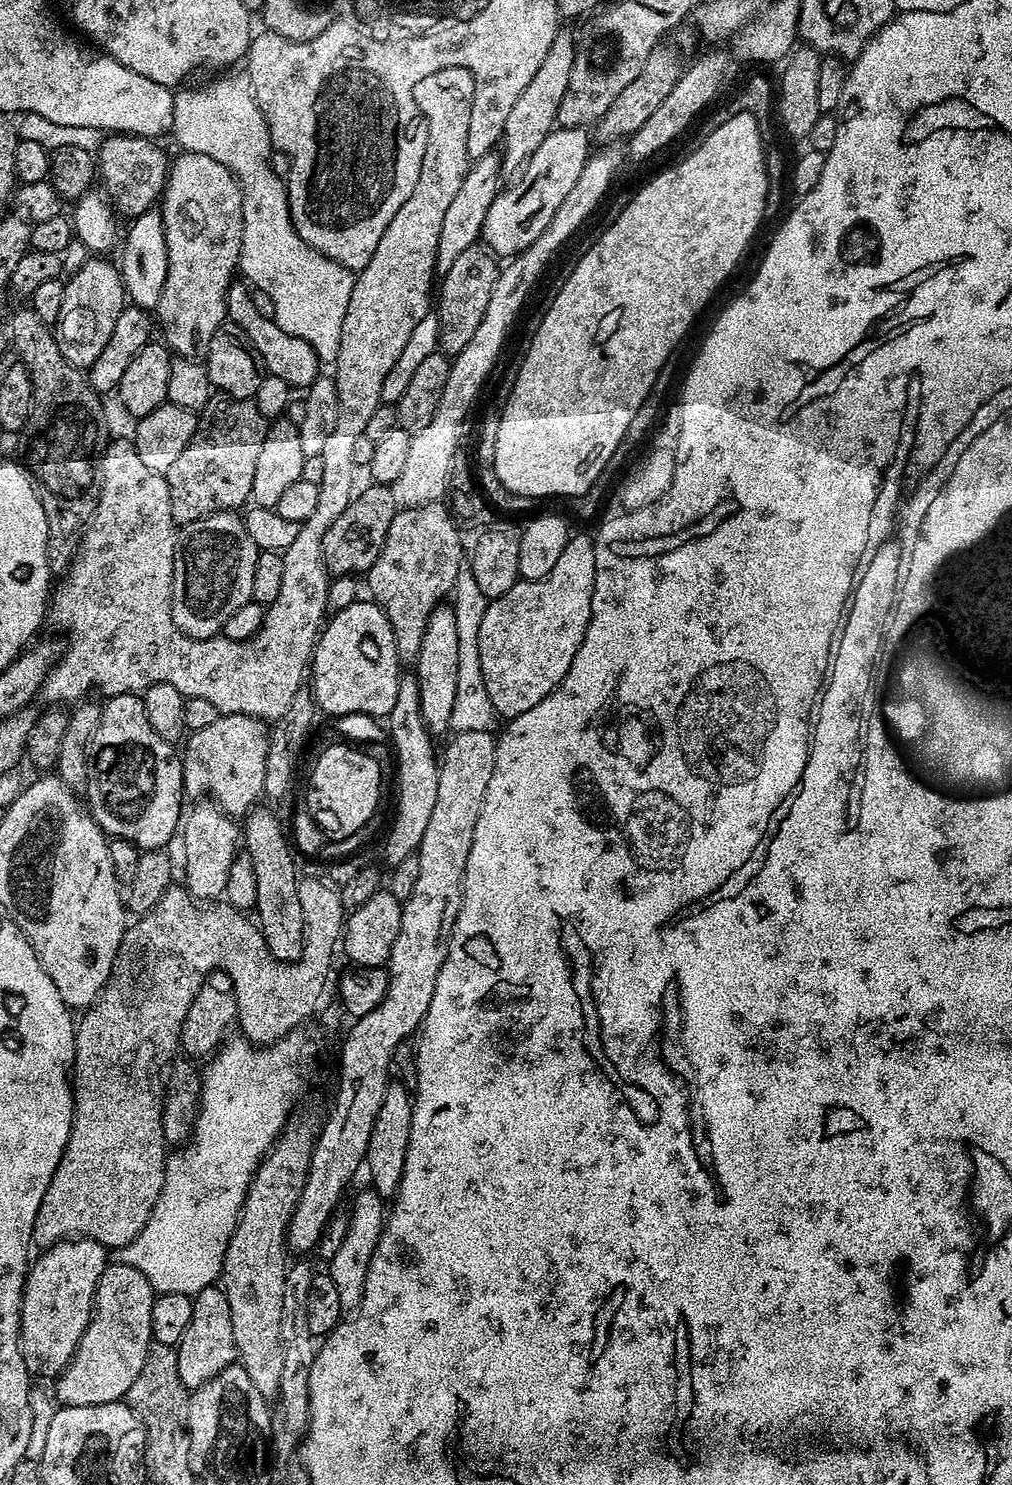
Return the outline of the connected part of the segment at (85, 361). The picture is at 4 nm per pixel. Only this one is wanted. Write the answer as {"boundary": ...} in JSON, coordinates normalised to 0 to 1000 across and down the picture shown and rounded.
{"boundary":[[[107,174],[87,174],[91,175],[85,176],[71,187],[66,187],[61,198],[61,209],[53,219],[57,236],[61,236],[61,241],[65,241],[65,244],[69,244],[74,248],[80,249],[86,249],[93,244],[93,241],[97,241],[97,238],[101,238],[105,230],[109,230],[109,225],[113,225],[117,211],[121,211],[121,209],[125,207],[123,191],[119,189],[118,180],[112,176],[110,178]]]}

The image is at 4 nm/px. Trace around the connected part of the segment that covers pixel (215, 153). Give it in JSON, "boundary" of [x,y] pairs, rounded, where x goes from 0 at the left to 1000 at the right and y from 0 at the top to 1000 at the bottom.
{"boundary":[[[221,54],[210,59],[186,59],[170,65],[172,79],[168,87],[183,102],[204,104],[219,109],[237,122],[241,130],[241,154],[236,182],[249,194],[258,194],[271,203],[269,215],[283,225],[304,230],[317,244],[331,243],[338,228],[338,214],[346,206],[350,183],[310,168],[292,156],[285,145],[282,122],[265,116],[269,89],[253,65],[237,54]]]}

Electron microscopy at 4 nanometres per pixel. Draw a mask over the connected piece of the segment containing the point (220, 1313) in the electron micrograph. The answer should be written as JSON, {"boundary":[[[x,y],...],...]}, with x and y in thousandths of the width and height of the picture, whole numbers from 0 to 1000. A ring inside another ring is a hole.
{"boundary":[[[217,866],[202,867],[190,873],[192,885],[188,885],[188,893],[184,893],[184,898],[180,898],[174,906],[176,914],[176,928],[180,928],[183,935],[198,935],[208,928],[211,928],[223,920],[234,918],[234,910],[231,905],[230,894],[228,892],[227,880],[224,872]]]}

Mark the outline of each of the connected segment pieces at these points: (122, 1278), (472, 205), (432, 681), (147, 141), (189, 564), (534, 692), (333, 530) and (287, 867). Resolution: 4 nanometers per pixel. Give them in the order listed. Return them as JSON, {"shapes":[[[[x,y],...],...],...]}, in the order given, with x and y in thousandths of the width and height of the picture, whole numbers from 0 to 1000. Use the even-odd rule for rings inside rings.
{"shapes":[[[[118,850],[108,851],[95,867],[95,875],[91,877],[91,890],[85,893],[71,916],[54,927],[55,940],[60,946],[114,945],[125,941],[128,933],[132,933],[136,925],[140,923],[140,917],[144,917],[146,907],[152,904],[148,896],[148,882],[154,874],[155,871],[151,870],[148,863],[144,863],[144,859],[132,855],[132,853]]],[[[484,102],[476,106],[466,108],[460,120],[457,120],[457,126],[449,136],[441,141],[437,147],[437,158],[433,158],[433,171],[431,172],[432,184],[438,185],[449,179],[449,176],[464,166],[468,166],[475,161],[480,149],[480,141],[484,141],[484,136],[488,136],[490,130],[496,126],[496,108],[489,102]]],[[[446,406],[434,407],[425,413],[409,448],[409,455],[415,465],[415,480],[424,493],[434,494],[444,492],[447,490],[449,469],[453,465],[453,419]]],[[[111,90],[104,92],[97,100],[97,119],[103,124],[103,131],[118,146],[131,148],[149,142],[162,128],[165,121],[166,106],[147,92],[133,90]]],[[[232,344],[213,345],[177,356],[170,387],[170,415],[174,423],[193,431],[218,428],[223,416],[249,404],[255,370]]],[[[562,360],[559,369],[543,387],[531,391],[513,390],[504,397],[500,397],[500,400],[483,406],[476,422],[472,424],[472,443],[476,443],[476,457],[480,459],[480,467],[484,467],[491,483],[503,486],[512,481],[520,481],[520,478],[532,475],[532,473],[536,473],[536,470],[544,467],[555,457],[559,457],[559,451],[563,451],[563,446],[567,446],[567,440],[571,440],[575,430],[579,430],[585,415],[588,372],[584,360]]],[[[371,325],[365,327],[365,329],[357,328],[349,333],[346,341],[342,341],[340,345],[330,349],[326,357],[322,357],[318,362],[318,373],[329,389],[362,387],[370,378],[374,378],[374,373],[377,373],[385,352],[389,352],[393,344],[393,337],[390,331],[384,327]]],[[[250,543],[239,552],[239,571],[247,575],[255,591],[251,617],[254,617],[257,628],[269,644],[272,646],[292,646],[300,639],[300,613],[296,607],[296,593],[292,590],[293,577],[283,562],[282,556],[281,558],[277,556],[276,551],[267,545],[257,543]]]]}

